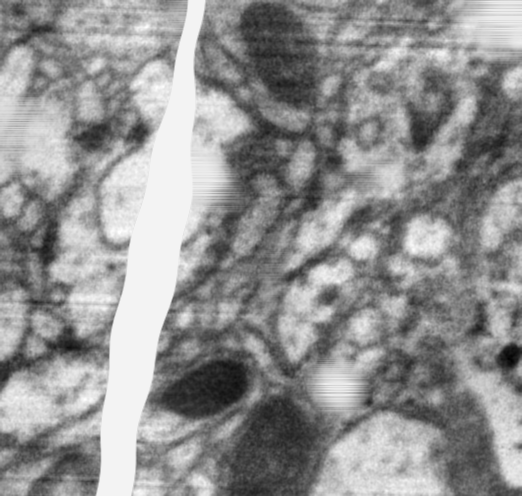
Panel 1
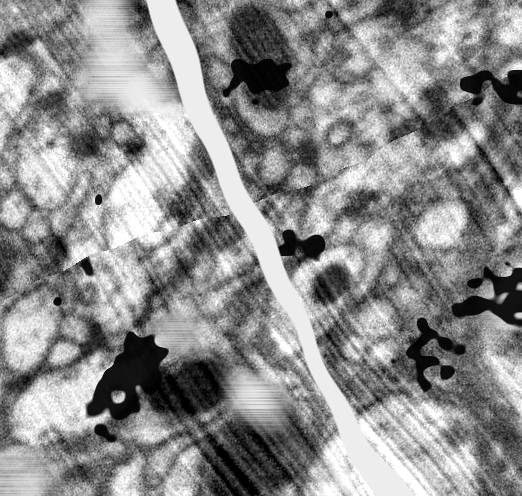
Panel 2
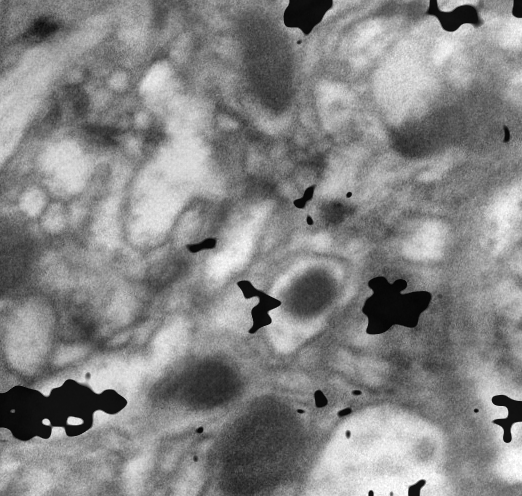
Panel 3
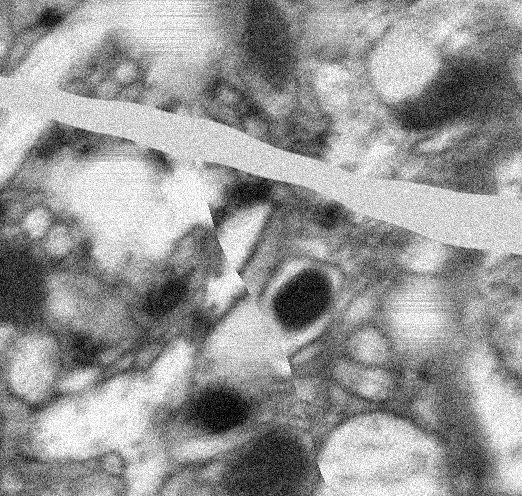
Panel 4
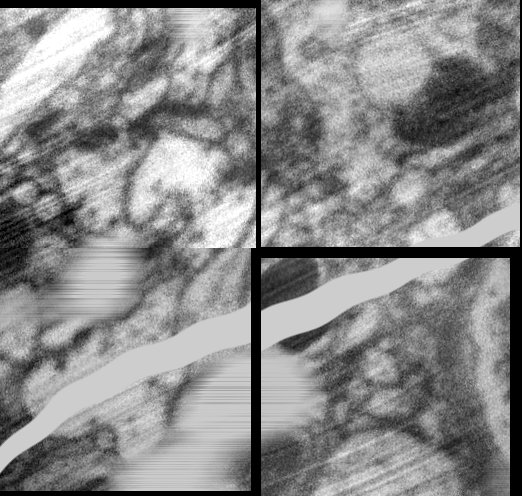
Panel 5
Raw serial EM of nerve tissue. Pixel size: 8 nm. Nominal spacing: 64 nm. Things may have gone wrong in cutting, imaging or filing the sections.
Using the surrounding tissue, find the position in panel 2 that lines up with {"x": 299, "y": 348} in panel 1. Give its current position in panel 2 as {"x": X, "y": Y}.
{"x": 291, "y": 344}

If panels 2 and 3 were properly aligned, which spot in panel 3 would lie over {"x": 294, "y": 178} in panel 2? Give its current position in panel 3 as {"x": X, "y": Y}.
{"x": 297, "y": 177}

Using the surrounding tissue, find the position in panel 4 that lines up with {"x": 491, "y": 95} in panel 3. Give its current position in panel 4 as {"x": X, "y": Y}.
{"x": 490, "y": 71}

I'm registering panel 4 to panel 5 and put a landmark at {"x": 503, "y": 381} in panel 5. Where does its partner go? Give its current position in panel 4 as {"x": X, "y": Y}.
{"x": 501, "y": 368}

